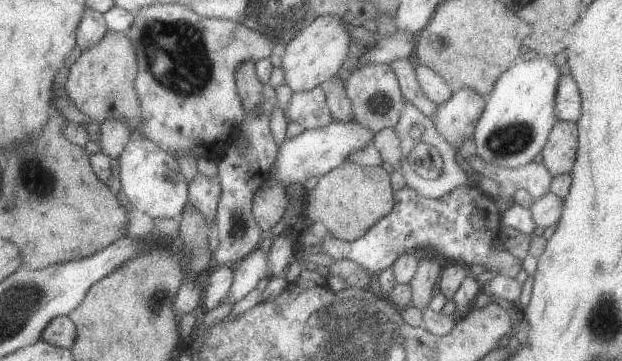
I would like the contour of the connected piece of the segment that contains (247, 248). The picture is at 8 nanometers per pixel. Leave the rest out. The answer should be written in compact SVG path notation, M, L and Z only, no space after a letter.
M265 85L263 90L263 104L257 106L255 112L250 112L240 126L239 135L245 142L249 142L247 150L241 152L233 145L224 156L217 158L219 178L223 192L218 206L218 234L219 246L214 252L215 259L221 265L236 265L255 248L258 248L265 233L255 220L254 198L263 182L267 180L269 172L274 168L276 157L279 156L280 146L277 146L273 134L271 134L271 112L277 108L277 92L273 86Z

